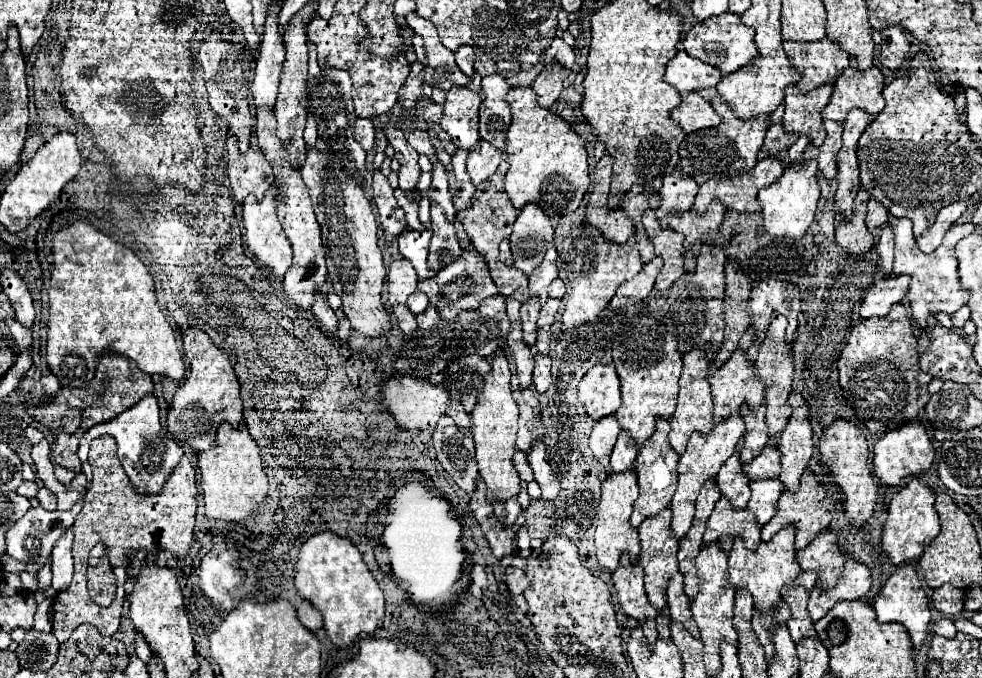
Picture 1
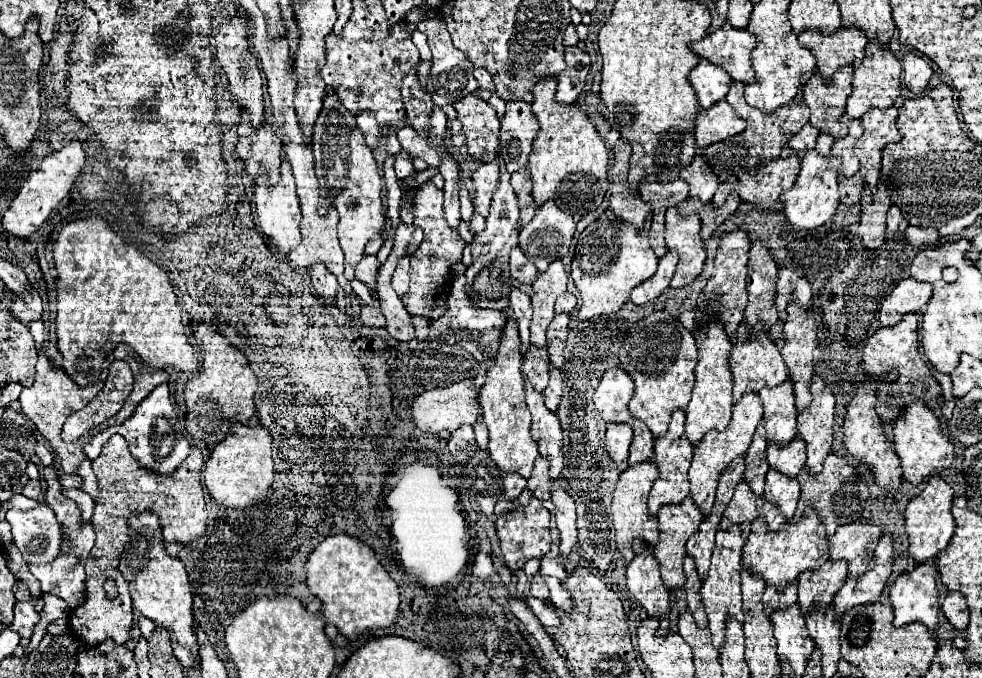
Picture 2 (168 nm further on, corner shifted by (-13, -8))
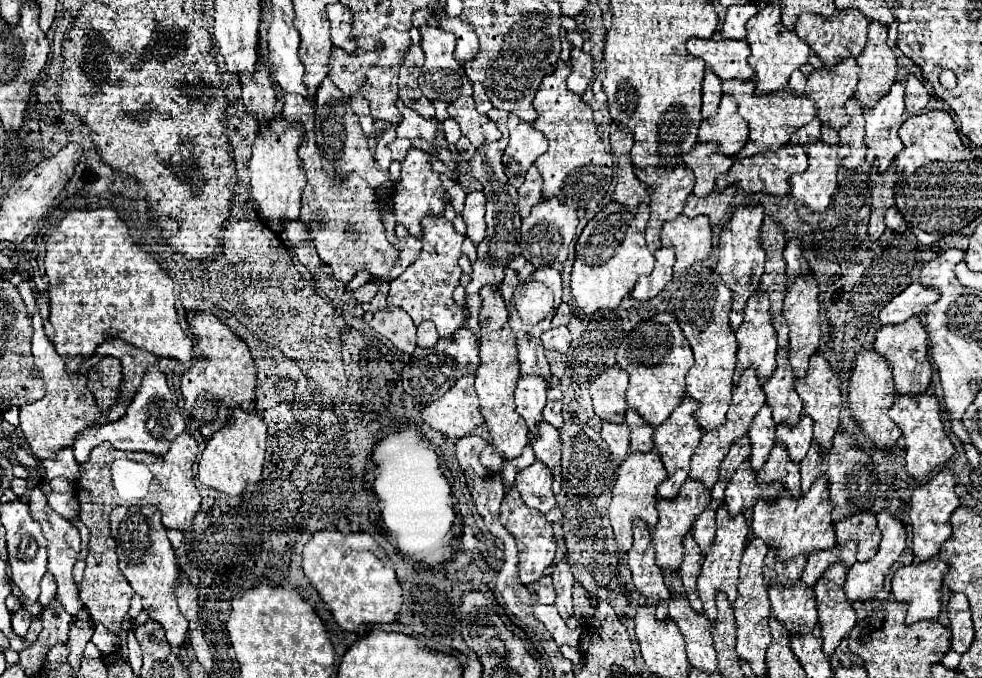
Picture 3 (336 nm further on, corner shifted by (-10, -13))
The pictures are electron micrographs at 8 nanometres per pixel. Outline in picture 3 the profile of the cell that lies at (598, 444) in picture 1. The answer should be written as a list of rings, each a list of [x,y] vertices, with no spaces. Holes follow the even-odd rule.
[[[604,421],[602,435],[612,455],[616,455],[616,459],[624,459],[628,455],[628,425],[626,423]]]

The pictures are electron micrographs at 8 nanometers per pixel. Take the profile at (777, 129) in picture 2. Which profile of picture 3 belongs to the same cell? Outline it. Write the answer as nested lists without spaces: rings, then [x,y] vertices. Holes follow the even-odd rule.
[[[722,81],[722,89],[724,89],[724,93],[730,93],[736,97],[738,111],[748,121],[748,127],[750,127],[748,143],[744,145],[740,155],[736,155],[732,159],[744,159],[744,157],[756,155],[766,149],[776,151],[776,149],[784,147],[796,129],[800,129],[802,125],[812,121],[812,117],[816,115],[816,109],[818,109],[818,105],[812,99],[808,99],[806,95],[796,95],[790,87],[784,87],[782,91],[772,91],[772,95],[760,95],[760,97],[756,95],[754,81]]]

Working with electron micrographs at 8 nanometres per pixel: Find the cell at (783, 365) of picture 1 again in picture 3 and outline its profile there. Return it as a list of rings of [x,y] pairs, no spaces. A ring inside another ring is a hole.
[[[806,273],[806,275],[798,275],[794,279],[794,283],[788,287],[786,299],[784,299],[784,317],[788,321],[790,327],[790,363],[794,367],[794,373],[800,377],[806,367],[808,367],[808,359],[812,353],[816,353],[818,347],[818,339],[820,339],[820,313],[818,313],[818,281],[814,277],[814,273]]]

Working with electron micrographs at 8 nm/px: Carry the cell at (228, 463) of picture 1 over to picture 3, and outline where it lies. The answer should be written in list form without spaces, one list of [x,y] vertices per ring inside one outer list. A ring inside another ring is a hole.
[[[236,407],[226,427],[216,431],[212,439],[206,441],[206,447],[200,453],[198,461],[200,483],[228,495],[240,495],[248,483],[260,481],[266,455],[266,431],[268,431],[266,421],[260,415]]]

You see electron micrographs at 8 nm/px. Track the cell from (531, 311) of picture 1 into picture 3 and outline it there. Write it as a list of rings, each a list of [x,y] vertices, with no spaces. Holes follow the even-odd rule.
[[[520,377],[516,387],[516,411],[526,419],[530,439],[538,435],[542,409],[546,403],[546,383],[540,377]]]

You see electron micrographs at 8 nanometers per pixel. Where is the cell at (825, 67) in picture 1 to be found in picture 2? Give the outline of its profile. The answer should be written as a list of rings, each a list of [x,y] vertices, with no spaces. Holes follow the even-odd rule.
[[[839,28],[831,36],[805,30],[797,38],[815,56],[817,74],[823,80],[829,80],[837,68],[859,64],[865,58],[867,38],[859,28]]]

